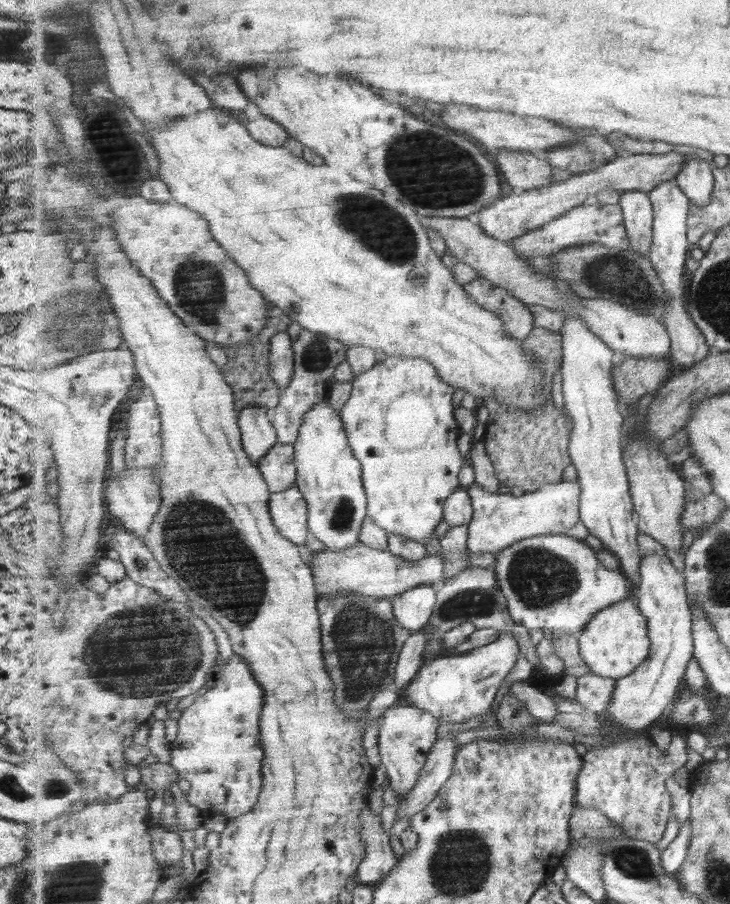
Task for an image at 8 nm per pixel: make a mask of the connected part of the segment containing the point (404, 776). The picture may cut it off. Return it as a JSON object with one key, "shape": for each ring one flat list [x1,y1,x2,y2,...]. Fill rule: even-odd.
{"shape":[[398,699,385,710,379,720,379,748,382,768,388,774,390,787,399,796,399,804,411,793,422,776,428,755,432,752,437,740,437,730,443,724,432,712,406,704]]}

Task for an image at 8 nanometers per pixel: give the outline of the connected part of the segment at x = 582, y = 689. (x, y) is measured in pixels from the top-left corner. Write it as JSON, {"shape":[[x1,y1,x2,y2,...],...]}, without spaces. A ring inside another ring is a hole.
{"shape":[[593,672,577,678,576,701,593,712,610,708,616,689,616,680]]}

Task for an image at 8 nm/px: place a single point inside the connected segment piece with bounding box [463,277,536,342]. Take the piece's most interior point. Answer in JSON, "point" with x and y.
{"point":[518,321]}

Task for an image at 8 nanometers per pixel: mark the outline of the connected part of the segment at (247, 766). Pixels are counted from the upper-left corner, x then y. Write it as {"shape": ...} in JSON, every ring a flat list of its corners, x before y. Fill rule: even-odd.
{"shape":[[236,653,218,675,218,682,219,684,208,689,192,705,182,710,178,720,178,737,171,744,170,765,177,770,179,778,189,782,190,794,187,800,193,806,223,814,230,820,251,812,262,792,261,766,265,759,265,750,261,740,261,713,265,693,255,680,248,663]]}

